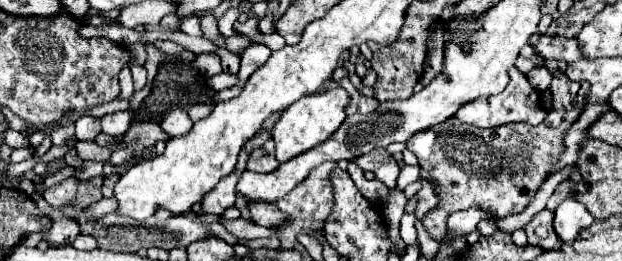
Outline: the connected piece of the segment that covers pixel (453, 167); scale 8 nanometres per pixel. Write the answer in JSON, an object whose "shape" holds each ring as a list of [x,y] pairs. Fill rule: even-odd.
{"shape":[[[556,72],[554,80],[550,84],[550,90],[552,90],[554,108],[552,108],[552,112],[548,112],[548,116],[544,118],[542,124],[530,126],[528,122],[514,122],[514,124],[508,124],[508,126],[492,128],[492,130],[464,130],[462,132],[460,122],[450,118],[446,124],[438,124],[438,128],[430,128],[426,132],[416,132],[408,140],[408,150],[414,150],[420,168],[430,172],[434,184],[438,186],[438,206],[432,208],[422,220],[422,224],[424,224],[426,232],[432,236],[432,240],[442,242],[444,232],[446,232],[448,216],[458,212],[458,210],[468,210],[468,208],[476,206],[476,208],[492,214],[494,218],[506,218],[510,214],[520,214],[520,212],[526,210],[530,200],[540,190],[542,182],[548,178],[550,170],[558,164],[560,156],[564,154],[564,150],[566,150],[564,134],[584,112],[586,94],[590,92],[590,84],[588,82],[572,82],[562,72]],[[500,134],[520,134],[516,138],[522,138],[522,134],[530,134],[530,142],[526,142],[526,144],[522,142],[524,148],[522,146],[508,148],[508,146],[504,146],[504,136],[500,136]]]}

